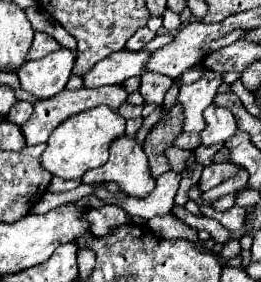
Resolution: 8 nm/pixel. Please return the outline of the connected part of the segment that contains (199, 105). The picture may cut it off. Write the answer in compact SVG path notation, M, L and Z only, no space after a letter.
M203 70L203 76L195 80L193 84L183 84L179 90L179 102L185 106L185 122L183 130L185 132L201 132L205 128L203 120L204 110L213 102L217 88L223 82L221 72L213 70Z

